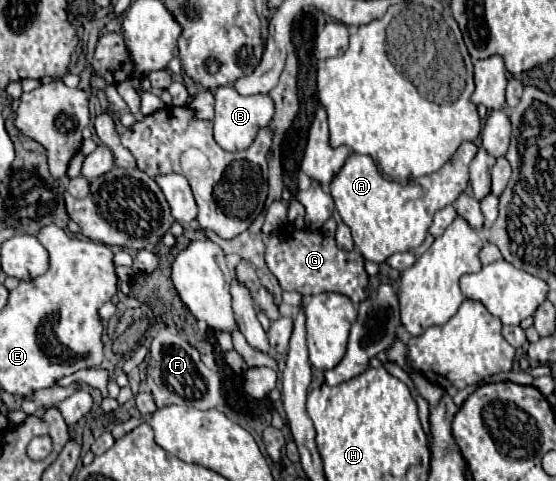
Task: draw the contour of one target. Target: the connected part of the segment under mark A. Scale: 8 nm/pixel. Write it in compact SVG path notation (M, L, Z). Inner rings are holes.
M464 142L456 154L430 176L422 176L408 184L398 184L386 180L376 168L370 156L350 154L342 170L334 176L330 184L330 194L334 198L336 210L346 226L352 230L352 238L362 256L374 264L384 264L388 256L396 252L408 252L418 248L432 224L434 212L454 204L458 194L468 186L468 166L474 160L478 146L474 142ZM404 188L410 188L404 192Z

